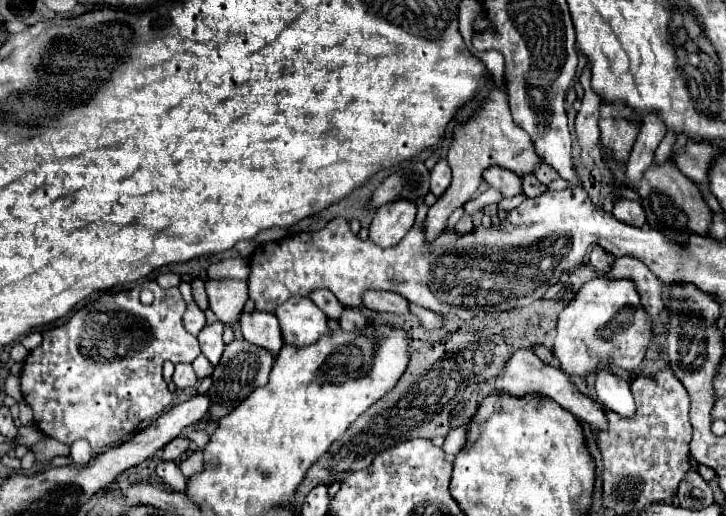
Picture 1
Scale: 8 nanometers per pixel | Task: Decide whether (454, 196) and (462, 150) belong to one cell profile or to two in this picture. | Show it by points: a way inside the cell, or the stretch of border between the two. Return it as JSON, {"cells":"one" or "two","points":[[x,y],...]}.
{"cells":"one","points":[[463,193],[463,167]]}

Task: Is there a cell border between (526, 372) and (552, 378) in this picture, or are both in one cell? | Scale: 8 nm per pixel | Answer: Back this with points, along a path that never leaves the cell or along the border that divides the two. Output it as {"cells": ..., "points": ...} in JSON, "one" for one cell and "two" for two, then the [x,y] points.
{"cells":"one","points":[[539,381]]}

